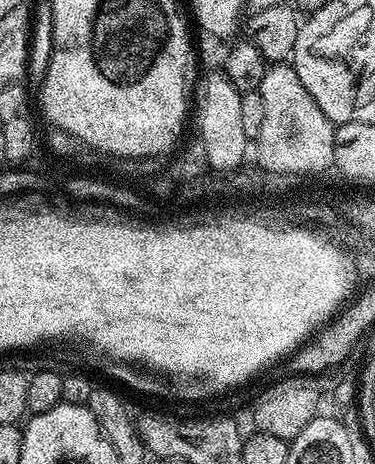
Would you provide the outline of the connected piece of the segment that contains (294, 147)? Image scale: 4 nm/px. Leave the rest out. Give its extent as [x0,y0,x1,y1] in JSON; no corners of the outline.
[257,65,336,176]

